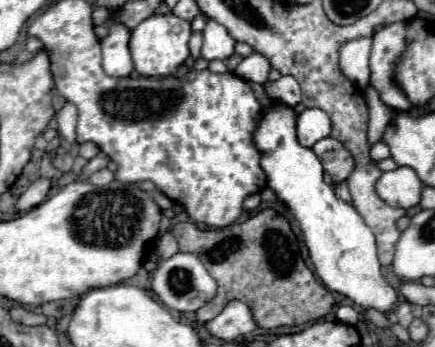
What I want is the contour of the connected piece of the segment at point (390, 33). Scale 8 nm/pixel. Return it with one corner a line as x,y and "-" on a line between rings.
404,22
384,26
378,32
374,32
374,46
370,54
370,84
378,90
382,102
396,110
412,108
404,92
394,84
394,66
404,52
404,38

